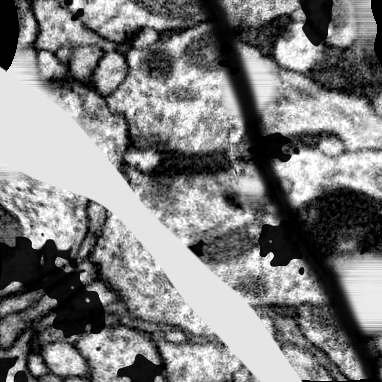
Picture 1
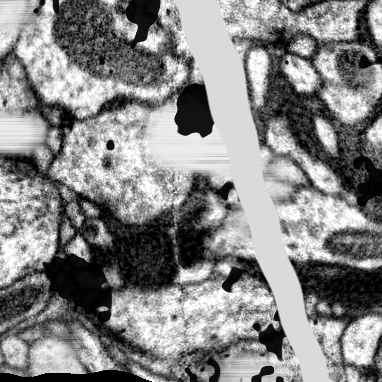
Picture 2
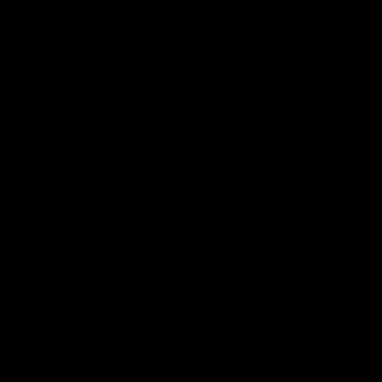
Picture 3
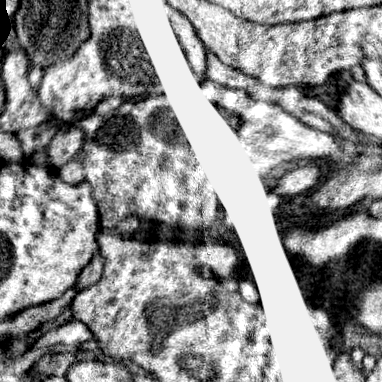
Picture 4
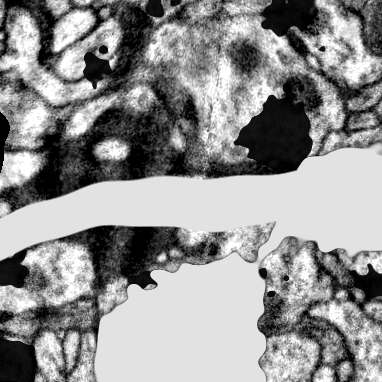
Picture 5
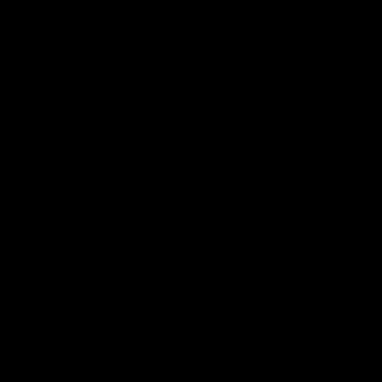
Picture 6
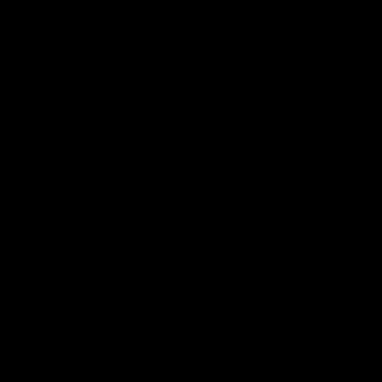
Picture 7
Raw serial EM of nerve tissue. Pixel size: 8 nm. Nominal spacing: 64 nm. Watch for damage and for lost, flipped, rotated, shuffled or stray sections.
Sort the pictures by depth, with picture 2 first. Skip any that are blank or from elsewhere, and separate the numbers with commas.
2, 1, 4, 5

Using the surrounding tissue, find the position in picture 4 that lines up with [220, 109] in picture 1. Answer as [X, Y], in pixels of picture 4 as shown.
[188, 190]

